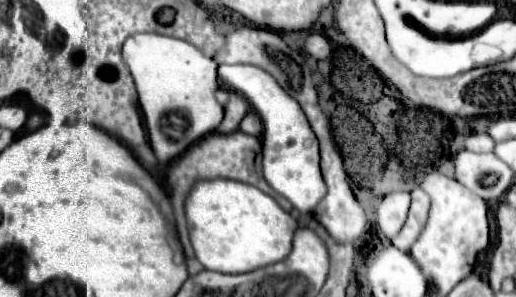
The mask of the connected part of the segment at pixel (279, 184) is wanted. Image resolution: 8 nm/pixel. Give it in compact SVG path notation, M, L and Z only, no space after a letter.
M220 65L218 67L220 85L228 91L234 91L246 97L252 107L258 111L264 123L264 177L272 189L276 189L282 197L286 197L294 209L300 213L310 213L326 195L326 185L320 173L320 155L318 155L318 139L308 125L308 119L296 99L292 99L276 79L256 67L256 65Z

